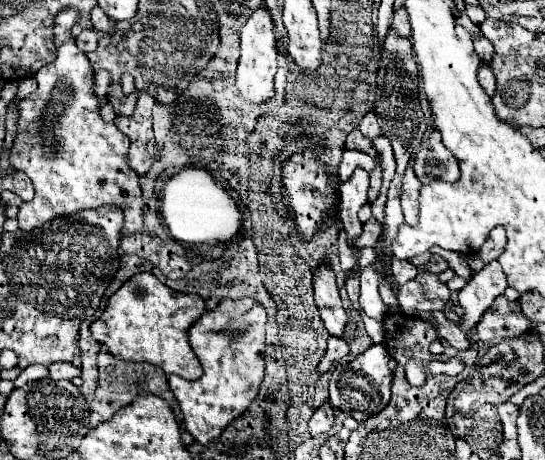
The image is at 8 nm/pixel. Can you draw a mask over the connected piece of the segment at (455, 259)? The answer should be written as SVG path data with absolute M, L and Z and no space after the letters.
M432 246L430 248L430 252L432 254L438 254L438 256L442 256L448 264L450 264L450 268L456 272L456 276L460 276L460 278L470 278L470 266L468 266L468 262L466 262L466 256L464 254L458 254L458 252L450 252L450 250L444 250L444 248L440 248L440 246Z

